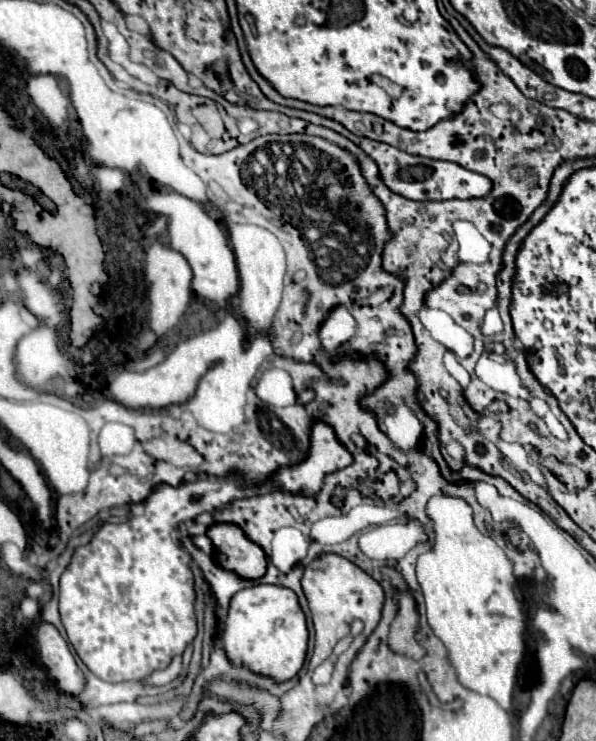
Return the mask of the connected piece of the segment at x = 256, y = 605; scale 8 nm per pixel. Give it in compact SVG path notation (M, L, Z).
M255 584L239 590L229 602L221 640L231 664L263 666L263 676L271 676L275 682L291 680L301 670L307 652L305 614L297 594L275 584Z

